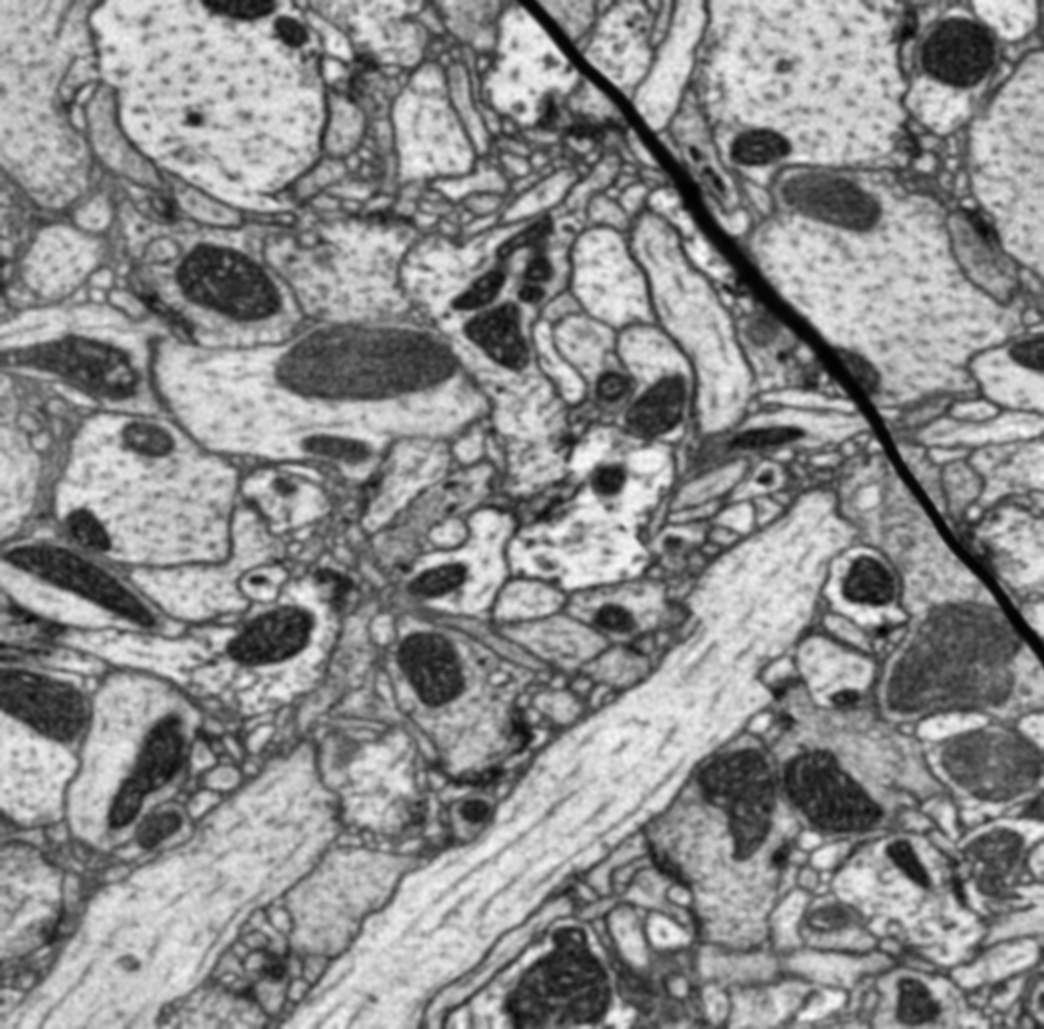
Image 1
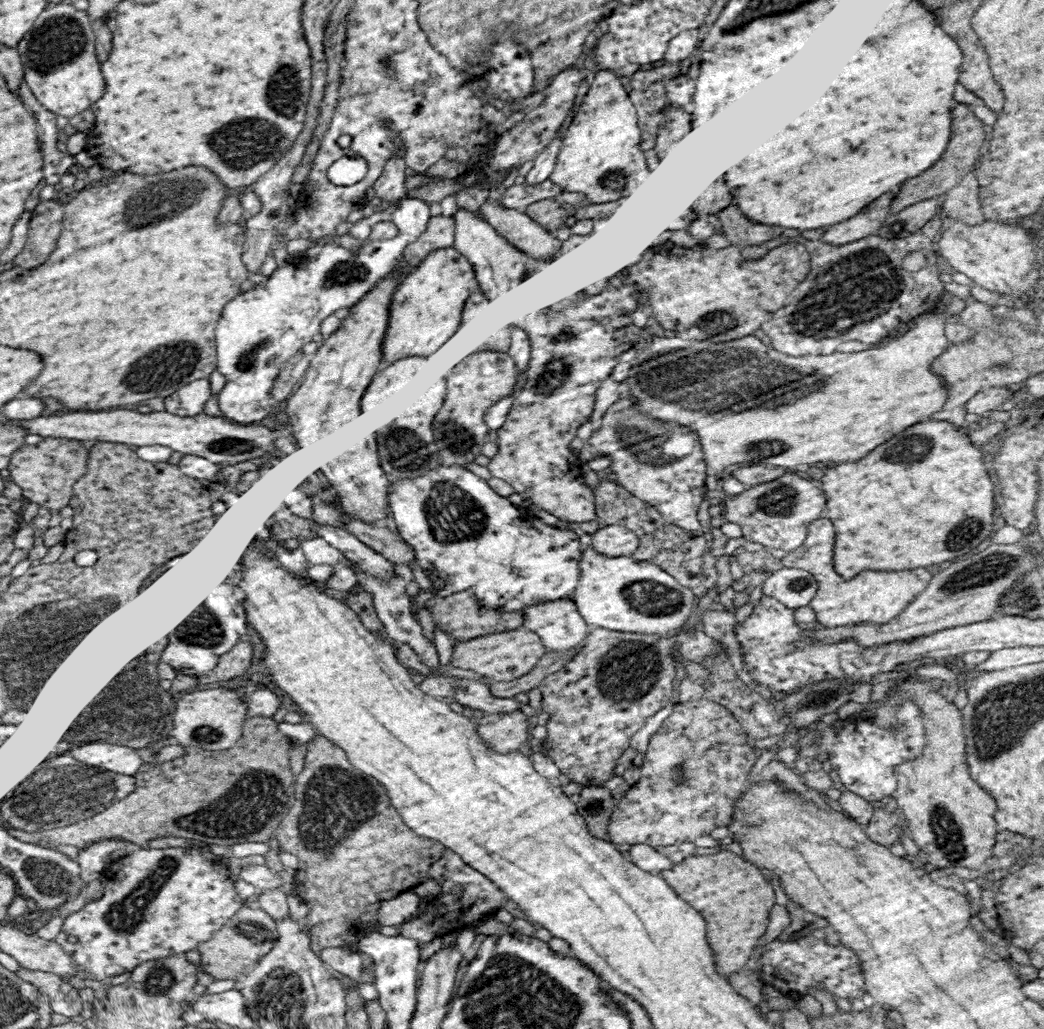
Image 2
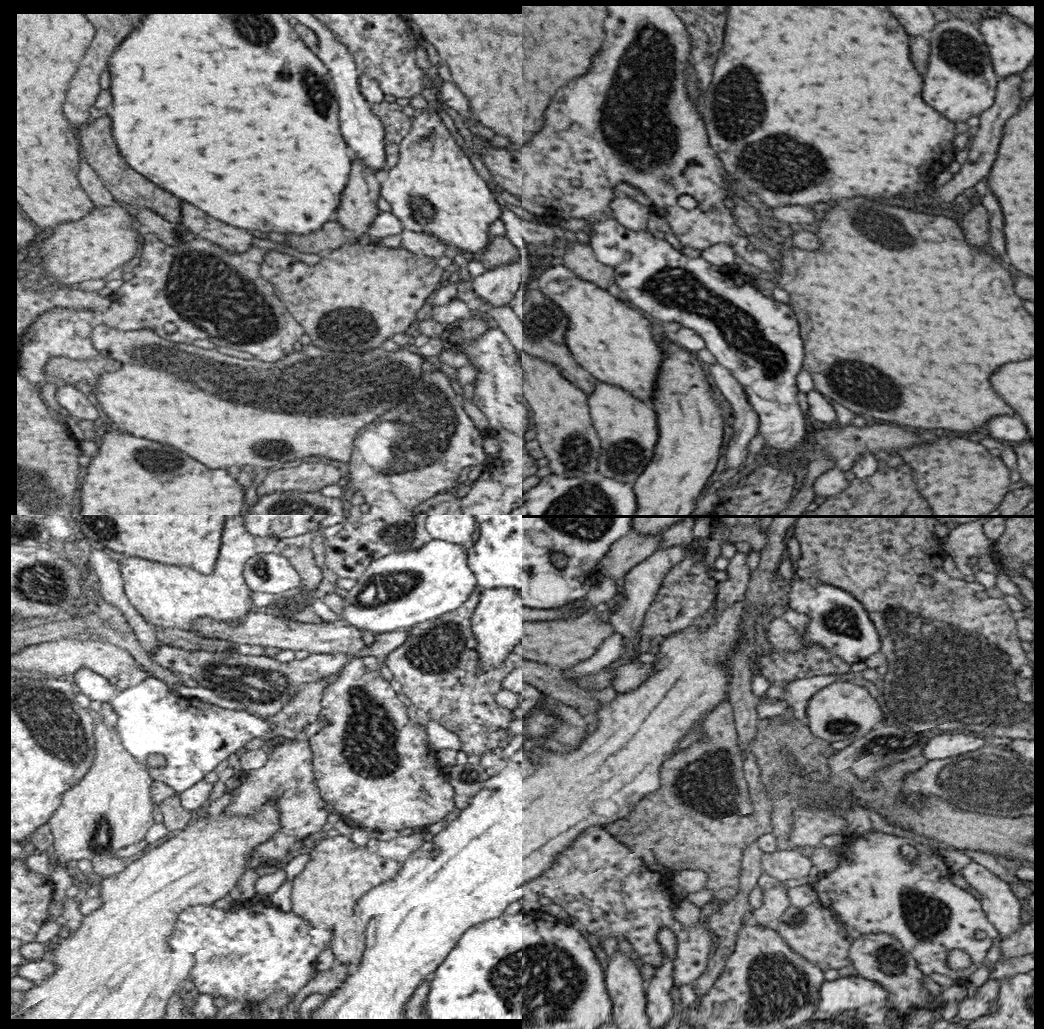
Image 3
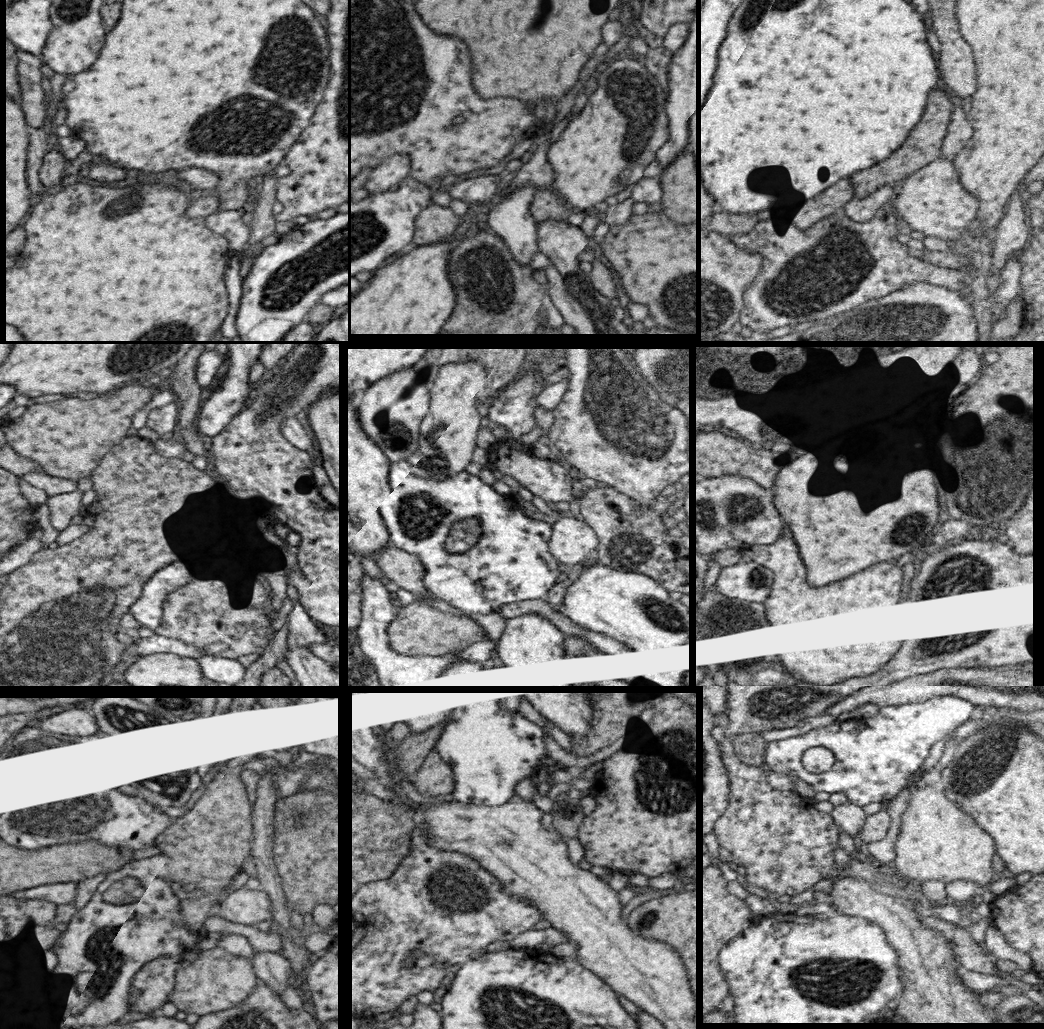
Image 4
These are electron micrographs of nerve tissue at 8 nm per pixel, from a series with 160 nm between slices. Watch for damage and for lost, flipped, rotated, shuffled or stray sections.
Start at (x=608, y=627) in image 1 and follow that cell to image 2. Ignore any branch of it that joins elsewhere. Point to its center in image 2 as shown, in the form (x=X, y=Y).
(x=460, y=616)

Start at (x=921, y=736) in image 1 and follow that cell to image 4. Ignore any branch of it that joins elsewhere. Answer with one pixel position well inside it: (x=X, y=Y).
(x=78, y=723)

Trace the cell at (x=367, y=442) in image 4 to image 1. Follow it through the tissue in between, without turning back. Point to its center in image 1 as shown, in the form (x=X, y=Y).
(x=687, y=309)

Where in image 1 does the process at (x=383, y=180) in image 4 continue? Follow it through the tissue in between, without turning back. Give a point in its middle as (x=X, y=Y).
(x=655, y=102)

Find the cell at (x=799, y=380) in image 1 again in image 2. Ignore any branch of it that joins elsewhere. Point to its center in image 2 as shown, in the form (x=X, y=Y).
(x=291, y=375)

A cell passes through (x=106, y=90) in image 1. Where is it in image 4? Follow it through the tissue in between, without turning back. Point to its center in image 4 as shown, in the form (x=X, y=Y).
(x=921, y=146)

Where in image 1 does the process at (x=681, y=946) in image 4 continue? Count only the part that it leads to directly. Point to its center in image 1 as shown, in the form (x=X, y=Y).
(x=328, y=910)

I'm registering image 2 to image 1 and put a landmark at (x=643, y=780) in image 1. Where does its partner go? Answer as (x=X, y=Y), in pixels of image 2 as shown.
(x=435, y=797)

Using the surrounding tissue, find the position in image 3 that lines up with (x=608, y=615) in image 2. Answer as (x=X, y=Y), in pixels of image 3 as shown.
(x=447, y=595)

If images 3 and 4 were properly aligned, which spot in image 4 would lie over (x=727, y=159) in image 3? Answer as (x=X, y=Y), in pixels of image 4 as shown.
(x=304, y=113)

